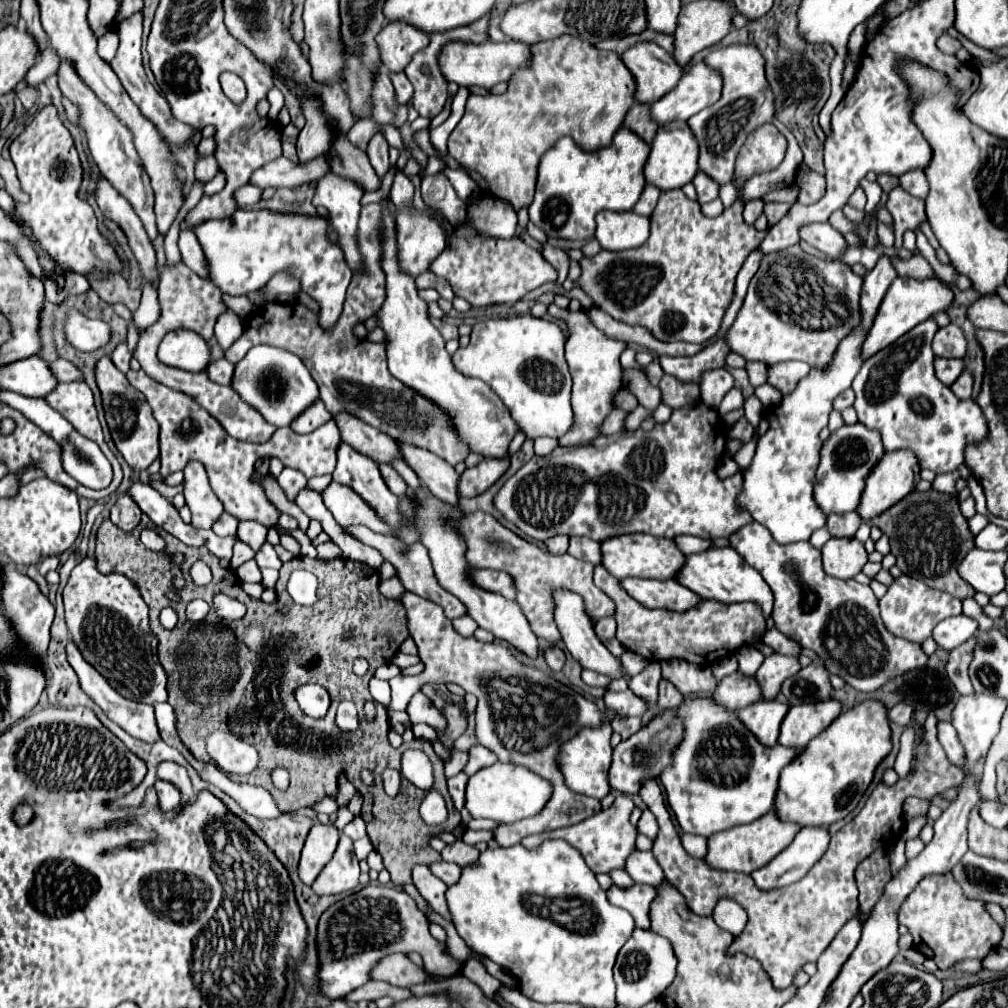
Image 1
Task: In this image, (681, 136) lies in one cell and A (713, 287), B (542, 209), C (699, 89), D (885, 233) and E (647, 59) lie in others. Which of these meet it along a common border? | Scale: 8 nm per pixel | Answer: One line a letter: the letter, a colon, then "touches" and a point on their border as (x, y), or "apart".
A: touches (671, 188)
B: touches (645, 163)
C: touches (673, 121)
D: apart
E: apart

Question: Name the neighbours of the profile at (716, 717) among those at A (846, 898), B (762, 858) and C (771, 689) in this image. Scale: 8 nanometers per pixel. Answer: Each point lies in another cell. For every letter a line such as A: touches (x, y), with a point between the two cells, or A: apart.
A: touches (664, 795)
B: touches (741, 824)
C: apart

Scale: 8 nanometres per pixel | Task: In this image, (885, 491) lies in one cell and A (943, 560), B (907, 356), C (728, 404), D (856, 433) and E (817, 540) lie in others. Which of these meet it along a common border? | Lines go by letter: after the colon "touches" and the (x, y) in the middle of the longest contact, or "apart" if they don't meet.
A: touches (891, 506)
B: touches (907, 449)
C: apart
D: touches (866, 480)
E: apart

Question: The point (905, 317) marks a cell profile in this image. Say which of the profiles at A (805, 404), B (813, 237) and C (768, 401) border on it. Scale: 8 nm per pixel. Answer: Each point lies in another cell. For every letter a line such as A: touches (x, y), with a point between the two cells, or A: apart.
A: touches (875, 317)
B: apart
C: apart

